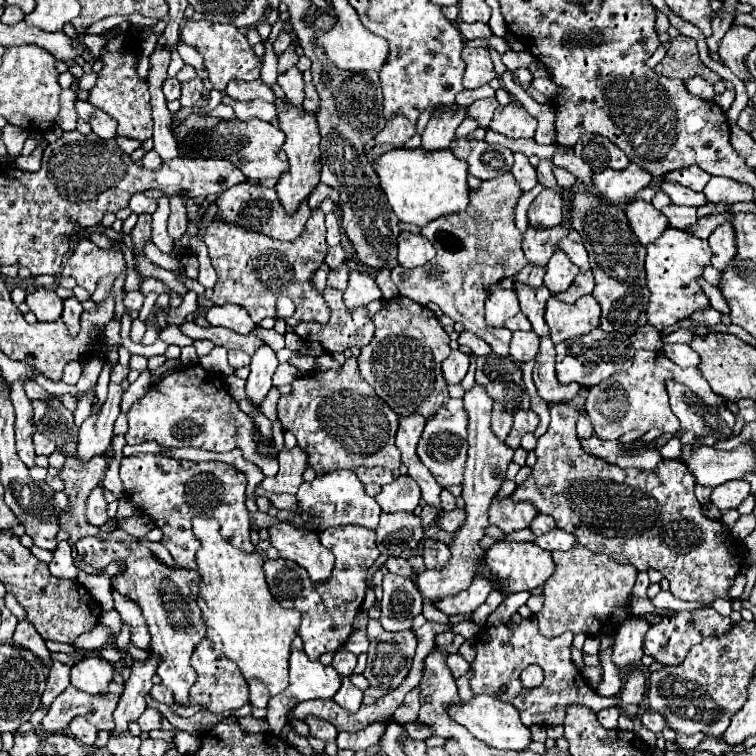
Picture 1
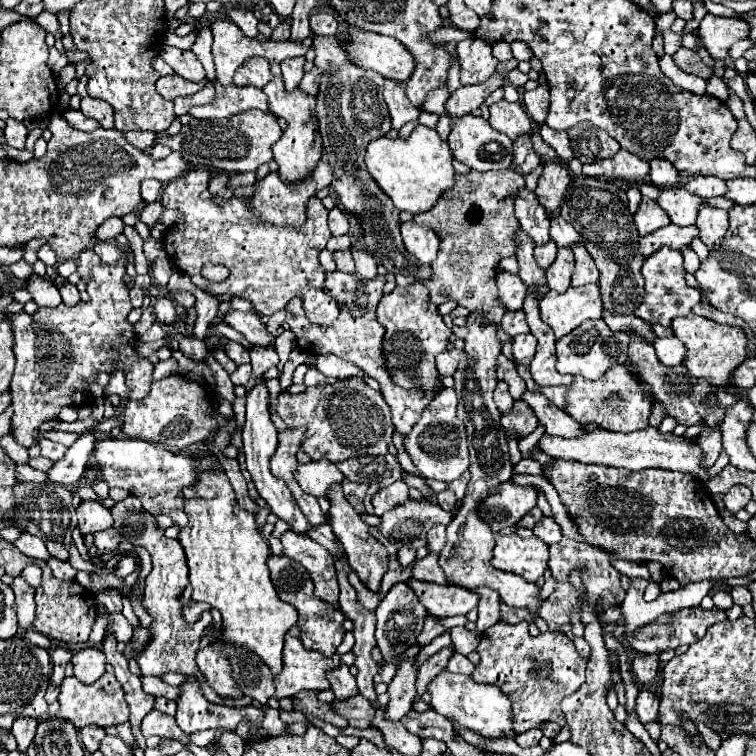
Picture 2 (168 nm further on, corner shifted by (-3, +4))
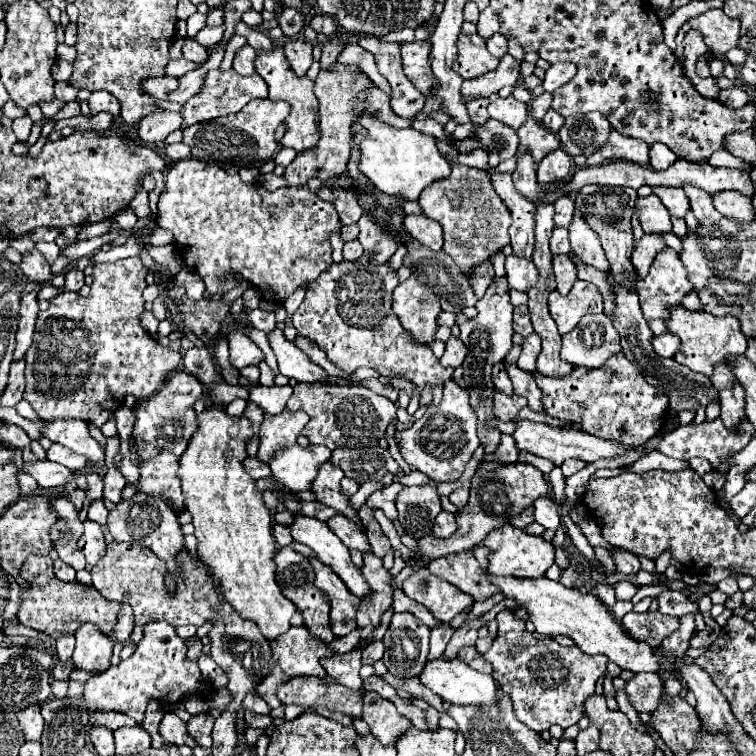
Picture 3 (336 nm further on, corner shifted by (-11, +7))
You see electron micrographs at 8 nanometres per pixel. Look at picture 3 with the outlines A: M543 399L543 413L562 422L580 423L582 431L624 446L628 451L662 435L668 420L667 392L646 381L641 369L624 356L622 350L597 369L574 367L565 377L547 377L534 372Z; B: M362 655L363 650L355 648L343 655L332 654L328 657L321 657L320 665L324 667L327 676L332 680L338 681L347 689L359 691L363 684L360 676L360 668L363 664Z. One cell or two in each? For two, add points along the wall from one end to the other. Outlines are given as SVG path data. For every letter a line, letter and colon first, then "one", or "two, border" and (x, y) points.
A: one
B: one

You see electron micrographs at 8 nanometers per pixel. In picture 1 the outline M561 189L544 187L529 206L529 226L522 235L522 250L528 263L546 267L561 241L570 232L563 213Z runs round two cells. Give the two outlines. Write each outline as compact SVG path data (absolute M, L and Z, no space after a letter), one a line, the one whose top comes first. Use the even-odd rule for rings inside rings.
M544 187L529 206L527 216L531 226L551 229L565 222L561 189Z
M567 223L557 225L551 229L529 225L527 232L522 235L522 250L528 263L546 267L553 253L558 249L558 241L561 241L570 232Z

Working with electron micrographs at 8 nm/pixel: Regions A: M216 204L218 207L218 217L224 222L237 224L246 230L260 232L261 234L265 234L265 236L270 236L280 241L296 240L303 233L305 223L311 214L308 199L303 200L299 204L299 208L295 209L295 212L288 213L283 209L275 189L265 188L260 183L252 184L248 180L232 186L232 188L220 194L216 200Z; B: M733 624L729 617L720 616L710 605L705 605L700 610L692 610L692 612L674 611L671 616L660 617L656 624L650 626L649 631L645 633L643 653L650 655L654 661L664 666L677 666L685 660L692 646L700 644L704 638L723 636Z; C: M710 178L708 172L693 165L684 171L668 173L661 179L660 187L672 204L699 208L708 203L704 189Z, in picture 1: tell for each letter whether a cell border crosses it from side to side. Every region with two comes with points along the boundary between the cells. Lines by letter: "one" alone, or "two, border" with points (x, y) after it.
A: one
B: one
C: two, border (663, 179), (680, 183), (693, 191), (703, 193)

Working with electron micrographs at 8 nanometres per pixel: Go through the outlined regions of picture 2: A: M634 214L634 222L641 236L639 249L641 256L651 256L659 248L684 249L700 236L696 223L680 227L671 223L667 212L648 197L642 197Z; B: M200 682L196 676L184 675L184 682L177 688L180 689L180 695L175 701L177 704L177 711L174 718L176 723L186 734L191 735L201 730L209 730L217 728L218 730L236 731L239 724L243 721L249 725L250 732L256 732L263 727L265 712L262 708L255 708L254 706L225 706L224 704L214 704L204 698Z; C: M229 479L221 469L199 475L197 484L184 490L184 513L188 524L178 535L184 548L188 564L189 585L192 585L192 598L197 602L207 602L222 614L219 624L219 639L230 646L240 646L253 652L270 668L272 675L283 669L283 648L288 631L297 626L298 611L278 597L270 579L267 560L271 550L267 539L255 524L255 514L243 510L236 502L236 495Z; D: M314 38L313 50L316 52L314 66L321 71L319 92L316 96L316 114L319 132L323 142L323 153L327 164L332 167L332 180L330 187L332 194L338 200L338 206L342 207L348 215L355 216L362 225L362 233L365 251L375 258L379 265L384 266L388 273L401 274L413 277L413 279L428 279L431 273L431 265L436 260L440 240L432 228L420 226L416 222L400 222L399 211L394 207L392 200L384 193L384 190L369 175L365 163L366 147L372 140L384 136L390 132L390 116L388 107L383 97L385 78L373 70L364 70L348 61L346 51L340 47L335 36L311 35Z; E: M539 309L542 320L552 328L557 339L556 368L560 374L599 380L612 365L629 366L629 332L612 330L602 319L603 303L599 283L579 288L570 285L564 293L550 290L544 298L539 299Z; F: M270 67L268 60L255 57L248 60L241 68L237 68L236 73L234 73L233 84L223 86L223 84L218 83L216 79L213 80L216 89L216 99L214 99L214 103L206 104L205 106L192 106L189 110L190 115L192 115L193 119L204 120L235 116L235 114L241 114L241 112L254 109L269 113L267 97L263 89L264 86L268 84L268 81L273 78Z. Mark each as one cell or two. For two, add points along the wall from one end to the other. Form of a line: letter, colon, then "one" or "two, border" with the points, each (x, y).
A: two, border (671, 223), (656, 229), (641, 237)
B: one
C: one
D: two, border (401, 223), (399, 230), (405, 249), (421, 264), (430, 265)
E: two, border (601, 318), (587, 319), (578, 327), (557, 339)
F: two, border (233, 84), (240, 86), (253, 85), (262, 89)

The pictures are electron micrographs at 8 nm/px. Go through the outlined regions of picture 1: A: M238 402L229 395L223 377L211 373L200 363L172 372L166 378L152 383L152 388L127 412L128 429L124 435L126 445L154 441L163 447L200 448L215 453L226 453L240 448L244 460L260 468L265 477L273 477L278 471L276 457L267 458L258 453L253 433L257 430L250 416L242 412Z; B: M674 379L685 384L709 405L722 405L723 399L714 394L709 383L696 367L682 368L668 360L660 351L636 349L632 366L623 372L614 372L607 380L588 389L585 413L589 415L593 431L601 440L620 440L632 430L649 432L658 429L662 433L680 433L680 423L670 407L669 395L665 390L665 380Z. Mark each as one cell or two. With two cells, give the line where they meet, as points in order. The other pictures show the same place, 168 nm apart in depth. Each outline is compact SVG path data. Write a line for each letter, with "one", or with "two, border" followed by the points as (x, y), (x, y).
A: one
B: one

